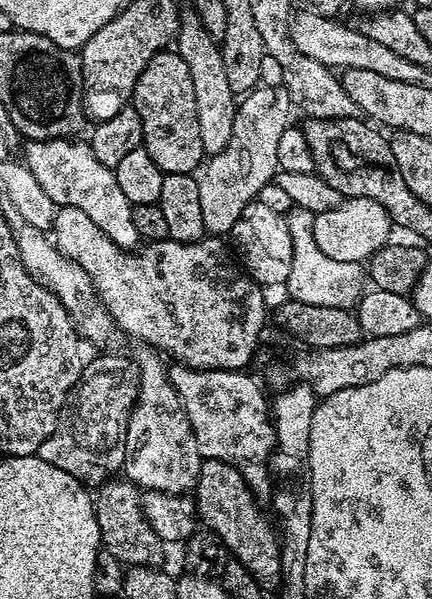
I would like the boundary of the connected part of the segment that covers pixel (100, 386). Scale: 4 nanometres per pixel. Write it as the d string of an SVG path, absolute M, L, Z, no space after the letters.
M103 355L84 366L83 372L67 399L63 402L63 408L59 410L59 420L55 422L55 428L51 436L44 441L37 452L41 461L49 461L49 465L57 465L57 469L65 469L73 477L80 479L85 485L99 485L112 473L118 472L123 466L123 452L121 440L127 432L127 419L131 416L131 408L137 398L137 383L121 372L115 371L115 367L123 367L127 359L123 355Z

